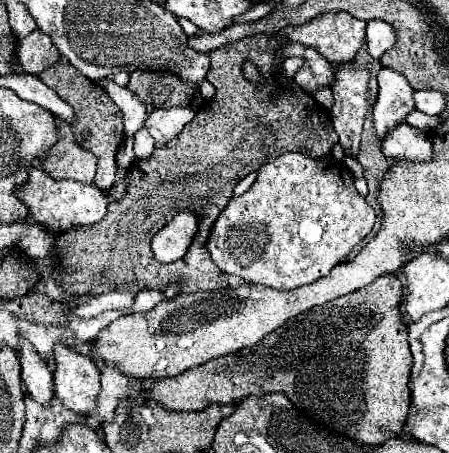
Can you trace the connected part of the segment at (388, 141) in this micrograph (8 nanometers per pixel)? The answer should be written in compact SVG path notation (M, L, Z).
M407 123L387 131L381 141L383 155L387 159L407 159L407 161L427 161L431 159L431 141L425 131L419 131Z

